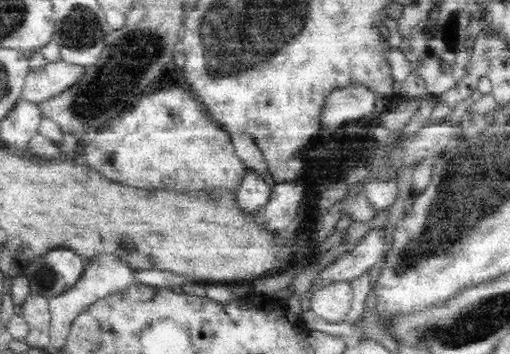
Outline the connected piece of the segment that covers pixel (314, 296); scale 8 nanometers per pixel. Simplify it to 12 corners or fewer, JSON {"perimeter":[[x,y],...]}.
{"perimeter":[[323,272],[311,282],[310,310],[341,323],[352,310],[352,279]]}

